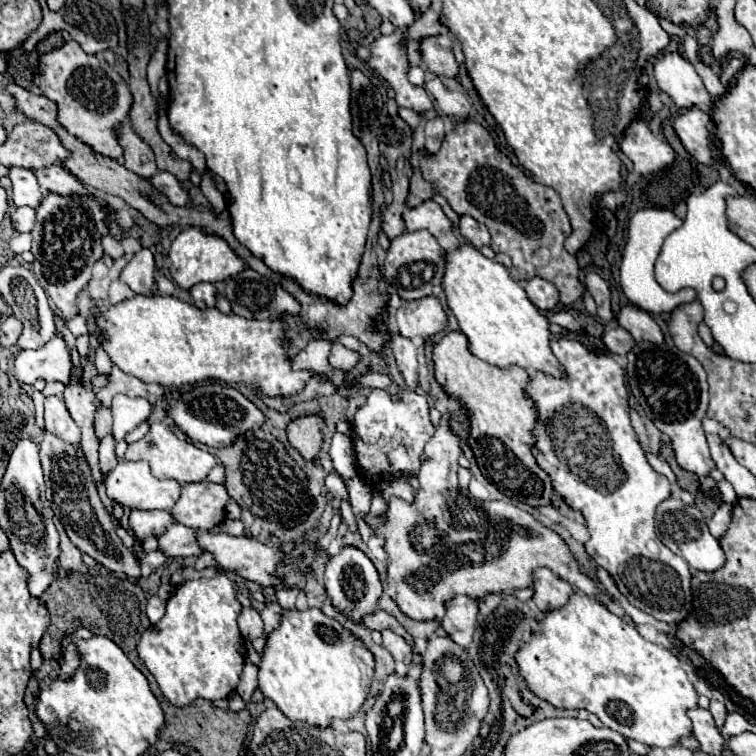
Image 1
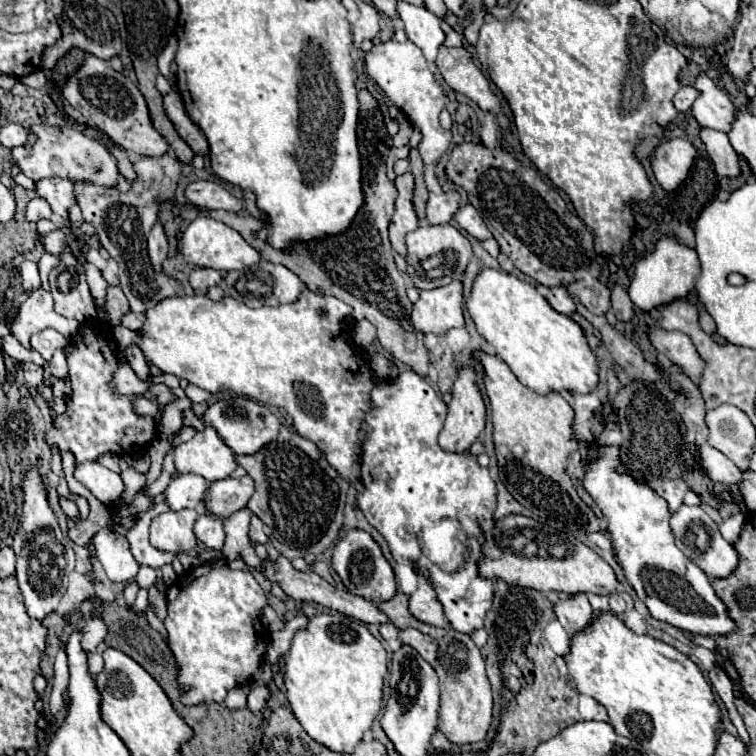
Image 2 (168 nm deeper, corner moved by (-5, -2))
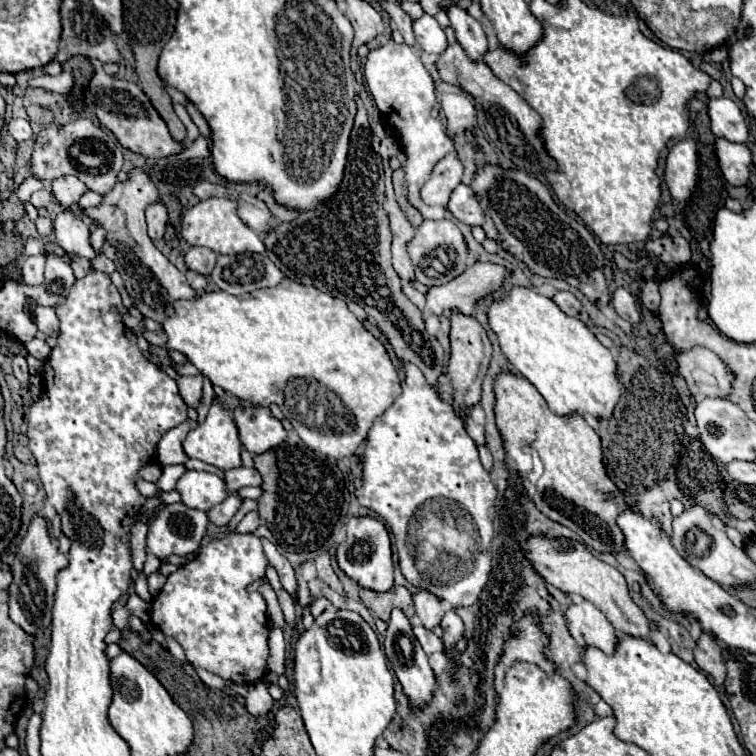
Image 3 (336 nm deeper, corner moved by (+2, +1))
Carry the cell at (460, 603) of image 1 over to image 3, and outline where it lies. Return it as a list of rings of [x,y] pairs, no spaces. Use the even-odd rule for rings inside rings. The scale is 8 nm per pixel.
[[[406,362],[404,372],[406,380],[402,384],[402,394],[382,416],[378,416],[378,420],[374,420],[374,426],[368,432],[368,442],[362,454],[364,478],[362,488],[356,490],[356,498],[362,506],[374,510],[380,520],[390,526],[398,550],[400,570],[408,582],[412,562],[420,574],[422,590],[430,590],[454,608],[470,606],[474,600],[478,600],[490,576],[496,488],[490,480],[490,474],[480,464],[476,444],[464,430],[464,420],[460,420],[454,408],[446,404],[426,382],[418,366]]]

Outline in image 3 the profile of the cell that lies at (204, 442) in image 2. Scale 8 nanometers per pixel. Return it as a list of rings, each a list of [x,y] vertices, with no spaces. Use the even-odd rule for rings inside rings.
[[[218,398],[212,400],[212,406],[210,406],[210,412],[208,412],[206,420],[202,424],[198,424],[194,430],[190,430],[186,440],[184,440],[184,452],[190,458],[198,458],[198,460],[214,464],[214,466],[218,466],[222,470],[230,470],[230,468],[240,468],[242,466],[242,458],[240,458],[242,448],[244,446],[240,442],[238,428],[236,428],[236,422],[232,418],[232,410],[224,408],[224,404]]]

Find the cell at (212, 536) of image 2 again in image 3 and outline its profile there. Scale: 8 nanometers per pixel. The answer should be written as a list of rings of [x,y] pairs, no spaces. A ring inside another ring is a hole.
[[[232,492],[222,504],[216,504],[214,508],[208,510],[208,516],[210,516],[210,522],[212,524],[218,524],[218,526],[224,526],[232,520],[232,516],[238,512],[242,504],[242,498],[238,496],[238,492]]]

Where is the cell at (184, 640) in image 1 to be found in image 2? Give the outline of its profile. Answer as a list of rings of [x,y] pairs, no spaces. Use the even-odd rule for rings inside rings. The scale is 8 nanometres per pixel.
[[[225,561],[189,569],[167,589],[169,615],[163,623],[167,629],[167,645],[177,663],[177,687],[181,691],[181,703],[223,703],[233,687],[251,683],[251,677],[261,665],[267,651],[267,629],[259,621],[259,611],[265,605],[265,593],[253,575],[245,571],[231,571]]]

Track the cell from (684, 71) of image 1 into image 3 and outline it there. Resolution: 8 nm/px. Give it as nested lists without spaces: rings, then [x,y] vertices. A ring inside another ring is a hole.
[[[712,98],[708,104],[708,116],[712,122],[712,132],[718,138],[744,144],[748,138],[748,126],[740,108],[730,98]]]

